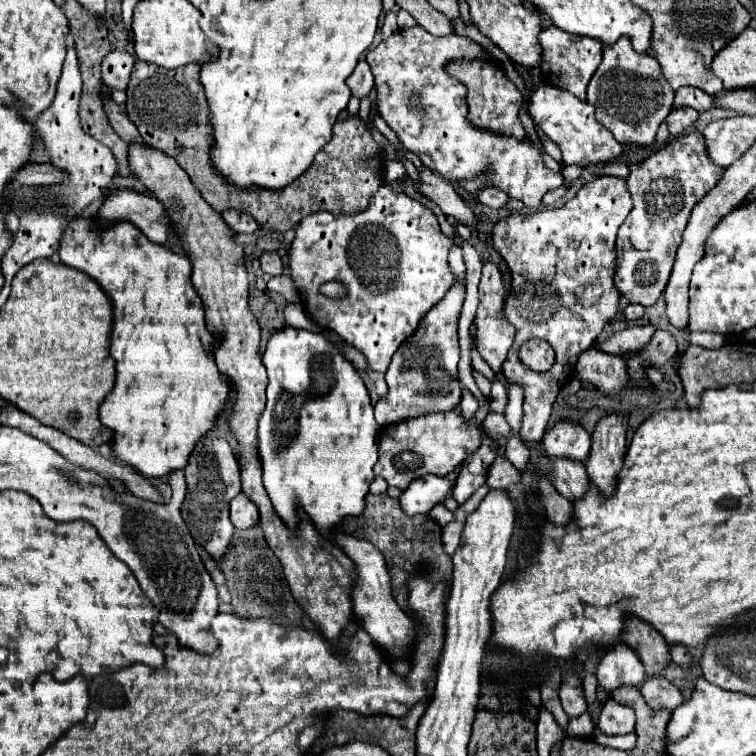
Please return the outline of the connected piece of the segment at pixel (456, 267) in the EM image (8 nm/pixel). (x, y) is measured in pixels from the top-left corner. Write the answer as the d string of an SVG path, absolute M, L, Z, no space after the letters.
M452 247L450 249L450 255L448 255L448 265L454 273L454 277L464 277L464 261L462 261L462 251L458 247Z

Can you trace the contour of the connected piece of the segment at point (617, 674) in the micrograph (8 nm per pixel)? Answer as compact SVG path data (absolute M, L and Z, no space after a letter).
M624 645L602 655L598 671L596 671L596 679L606 693L612 693L614 689L622 685L640 687L646 675L636 653L632 653L632 649Z

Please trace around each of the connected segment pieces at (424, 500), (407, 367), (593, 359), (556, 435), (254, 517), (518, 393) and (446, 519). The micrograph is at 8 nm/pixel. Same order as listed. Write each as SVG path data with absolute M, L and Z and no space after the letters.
M426 475L414 479L406 491L400 495L400 505L408 515L428 513L436 503L444 501L446 493L452 489L452 481L438 475Z
M456 279L448 289L448 293L444 295L444 299L436 303L420 321L416 333L412 333L412 337L404 341L394 353L392 363L386 371L386 383L390 391L374 407L376 421L380 425L396 423L400 419L408 419L428 411L448 411L460 403L458 319L464 297L466 297L466 285L462 279Z
M590 347L578 355L576 375L606 395L620 395L626 385L626 363L618 355L608 355Z
M560 419L544 433L542 443L552 457L584 461L590 451L590 433L580 423Z
M240 493L232 503L230 503L230 519L236 529L248 529L258 525L258 507Z
M506 383L508 389L508 403L506 403L506 421L512 425L512 431L520 431L520 419L522 419L522 389L518 389L516 383Z
M442 503L436 505L432 511L430 511L430 517L436 519L440 525L448 525L450 521L454 521L454 513L450 509L446 509Z

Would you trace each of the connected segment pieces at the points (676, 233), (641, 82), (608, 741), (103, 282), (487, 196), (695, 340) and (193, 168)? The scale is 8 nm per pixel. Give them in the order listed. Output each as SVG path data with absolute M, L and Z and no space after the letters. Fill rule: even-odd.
M700 131L680 135L662 145L640 163L630 163L628 189L634 199L634 209L620 225L616 239L616 275L618 291L630 301L640 305L654 305L662 295L676 249L682 241L684 225L694 205L720 181L724 169L710 161L706 139Z
M624 35L614 45L604 47L602 63L592 75L586 101L596 105L596 119L616 137L616 141L624 145L650 145L656 139L660 123L674 105L674 89L664 79L658 61L650 53L642 55L634 51L630 37ZM632 63L642 63L646 69L642 67L642 73L632 71Z
M596 729L596 731L594 731L594 739L600 741L600 745L604 743L604 745L610 745L610 747L614 747L614 749L622 749L622 751L626 751L626 749L632 749L632 747L635 746L636 733L608 736L604 735L604 733L600 733L600 731Z
M72 217L68 221L58 255L64 265L96 279L114 305L110 349L116 359L116 385L100 407L100 421L114 429L114 453L150 477L164 477L174 469L184 469L188 453L214 427L214 419L230 391L228 379L218 373L214 363L214 337L206 331L204 307L190 281L192 265L188 257L164 245L150 243L130 221L98 225L94 217Z
M494 185L484 187L484 189L480 191L480 195L478 195L478 201L480 201L482 205L492 207L492 209L502 209L502 207L508 203L508 199L510 199L510 195L504 193L502 189L494 187Z
M692 333L690 341L692 341L692 345L700 345L706 349L718 349L726 343L726 337L718 335L718 333Z
M136 61L126 95L126 109L144 141L174 157L214 211L244 211L264 229L284 233L294 229L306 215L318 211L328 211L332 215L356 215L370 205L370 199L376 195L380 185L384 185L384 153L370 131L374 115L378 115L378 103L372 105L368 123L364 123L358 115L336 121L330 143L316 153L314 163L306 169L306 173L294 179L292 185L284 189L240 189L230 185L212 165L210 149L214 145L214 129L210 123L208 99L200 83L200 65L192 63L184 69L160 69L158 65Z

